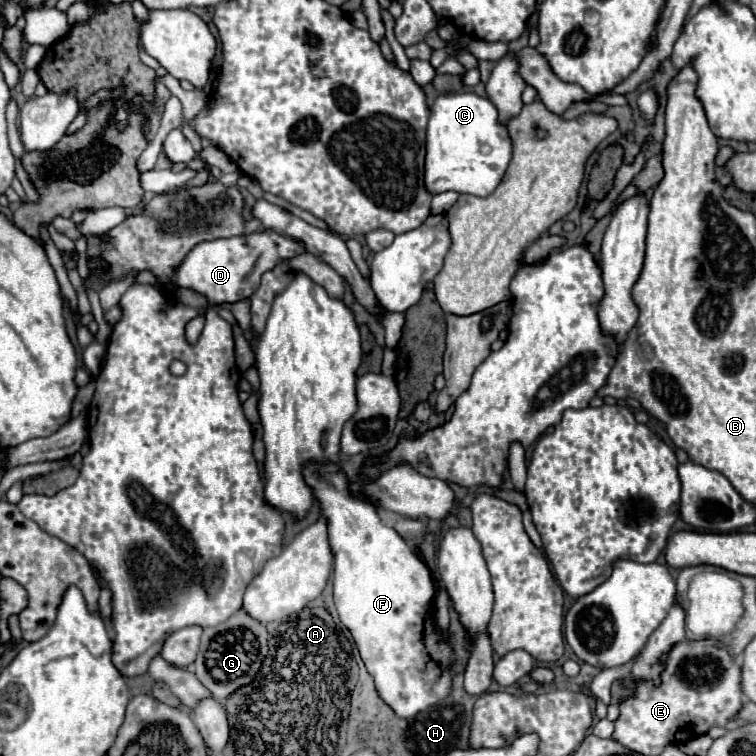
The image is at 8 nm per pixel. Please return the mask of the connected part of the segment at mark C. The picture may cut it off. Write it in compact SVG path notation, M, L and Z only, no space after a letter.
M476 93L438 95L428 119L424 183L430 193L458 191L478 197L490 195L512 159L512 139L500 123L496 107Z

